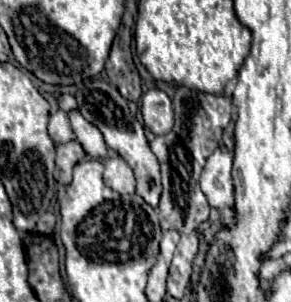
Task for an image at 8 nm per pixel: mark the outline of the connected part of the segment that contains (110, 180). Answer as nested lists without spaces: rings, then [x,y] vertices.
[[[119,156],[105,158],[103,164],[105,164],[103,178],[109,188],[113,188],[119,194],[133,194],[135,192],[133,170],[129,168],[129,164],[123,158],[119,158]]]

